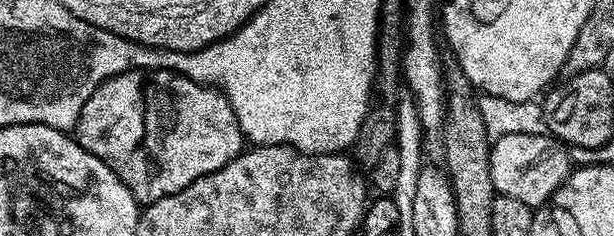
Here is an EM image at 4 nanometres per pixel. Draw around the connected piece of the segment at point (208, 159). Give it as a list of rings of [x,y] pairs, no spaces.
[[[149,68],[123,70],[122,73],[113,74],[111,78],[107,78],[100,83],[90,98],[82,104],[82,112],[76,121],[74,137],[83,150],[98,156],[98,160],[102,160],[102,164],[106,164],[113,170],[118,176],[118,180],[122,180],[122,184],[136,197],[137,203],[140,204],[162,200],[162,196],[170,196],[174,192],[186,188],[194,180],[198,180],[202,176],[230,164],[230,160],[237,158],[246,146],[246,134],[240,129],[240,120],[223,90],[212,84],[197,82],[184,74],[176,73],[175,70],[152,70]]]

